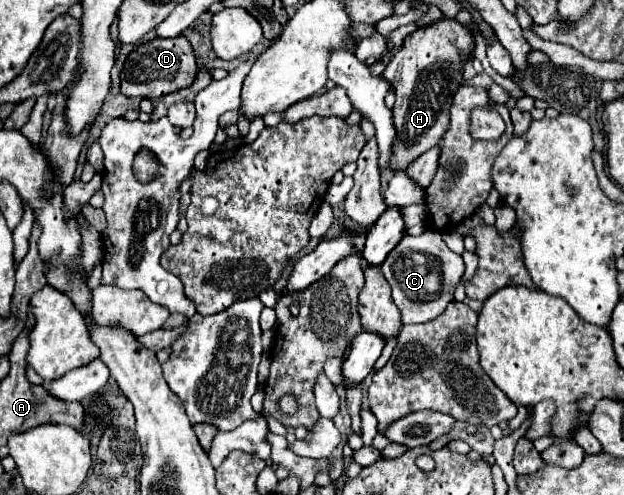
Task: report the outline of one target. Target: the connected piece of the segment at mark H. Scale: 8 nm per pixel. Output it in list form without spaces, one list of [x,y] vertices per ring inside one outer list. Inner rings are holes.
[[[439,19],[437,23],[423,27],[415,33],[411,33],[405,41],[403,47],[397,51],[397,55],[389,61],[387,69],[383,71],[383,77],[391,83],[395,89],[395,105],[391,109],[393,113],[393,123],[397,129],[397,143],[393,143],[393,171],[405,171],[411,161],[415,161],[419,155],[429,151],[431,147],[439,145],[441,135],[449,127],[449,107],[451,107],[451,97],[455,95],[459,87],[459,79],[463,73],[463,65],[467,59],[473,59],[473,35],[469,29],[459,25],[455,19]]]

